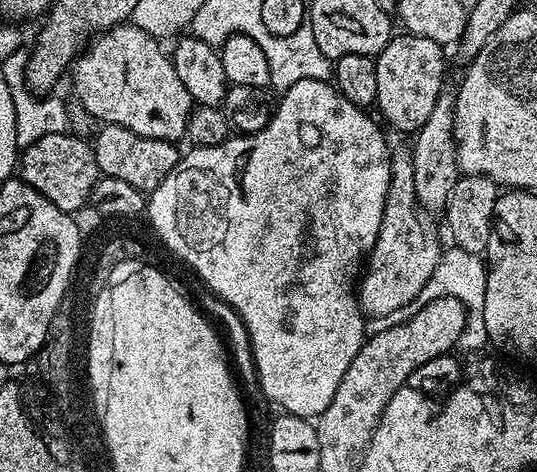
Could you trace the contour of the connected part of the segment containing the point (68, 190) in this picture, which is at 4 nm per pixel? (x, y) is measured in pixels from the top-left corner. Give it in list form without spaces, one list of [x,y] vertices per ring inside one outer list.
[[[69,131],[48,134],[20,152],[20,178],[23,182],[44,194],[52,206],[71,214],[77,213],[77,208],[87,207],[90,191],[100,178],[94,149],[82,140],[85,139],[81,135]]]

